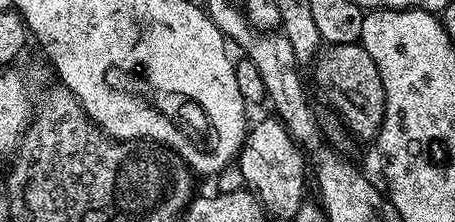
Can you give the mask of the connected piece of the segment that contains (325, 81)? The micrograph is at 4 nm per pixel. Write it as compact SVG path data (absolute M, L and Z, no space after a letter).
M332 44L324 47L313 61L315 84L323 91L323 96L335 107L334 115L344 129L363 140L374 141L383 121L385 90L381 86L381 74L369 58L369 50L357 44Z

